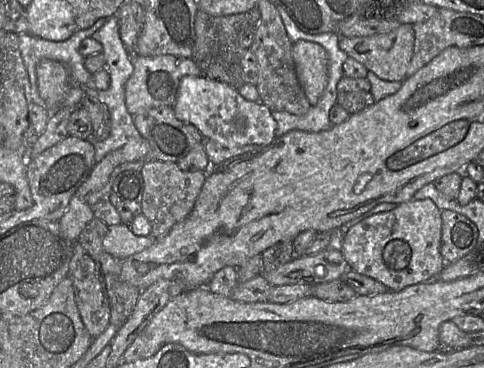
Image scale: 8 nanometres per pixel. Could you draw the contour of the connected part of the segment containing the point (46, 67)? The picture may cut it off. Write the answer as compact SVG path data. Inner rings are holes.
M43 59L36 66L36 76L43 106L50 113L55 113L70 88L66 67L60 62Z

